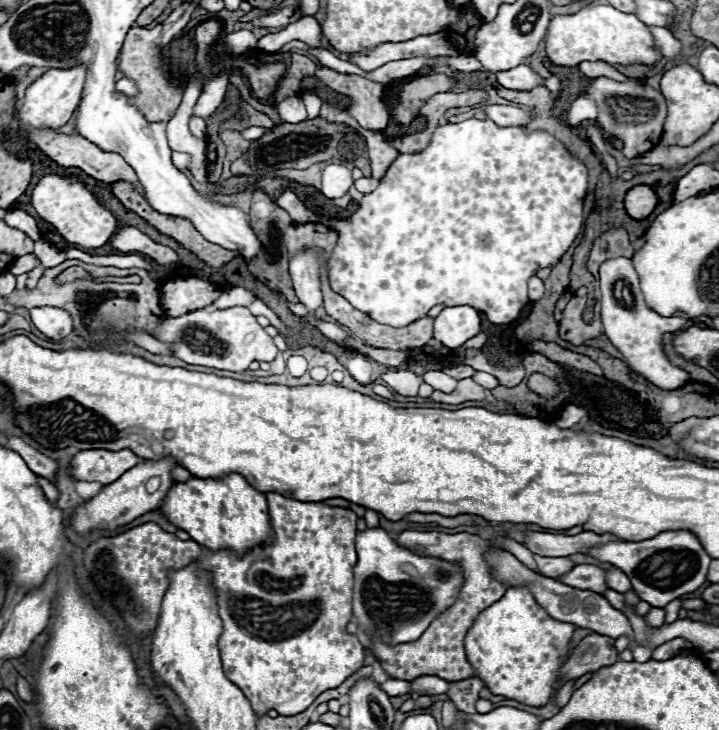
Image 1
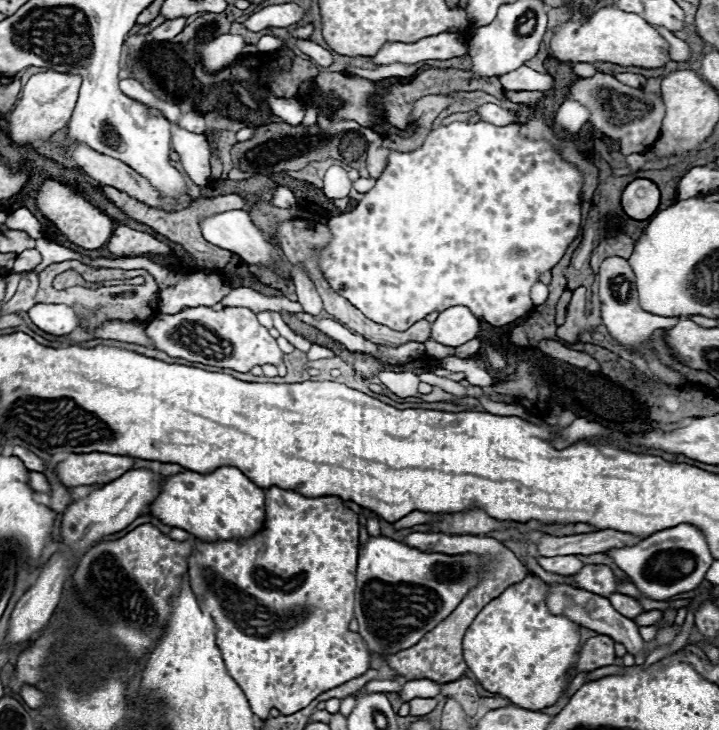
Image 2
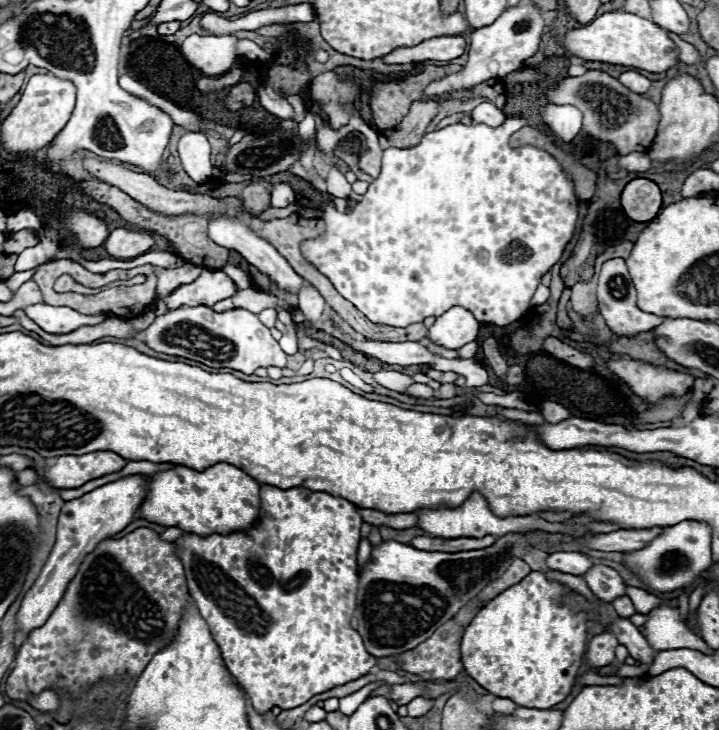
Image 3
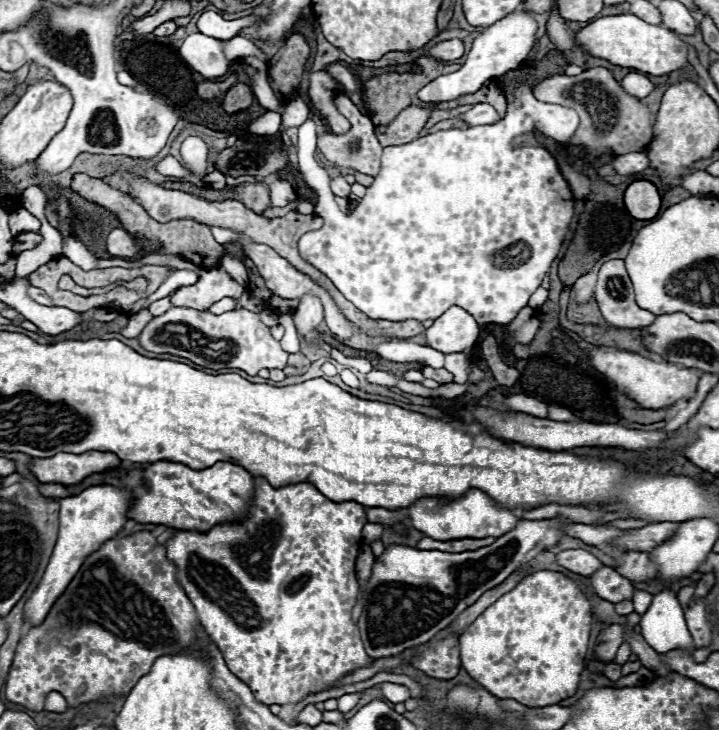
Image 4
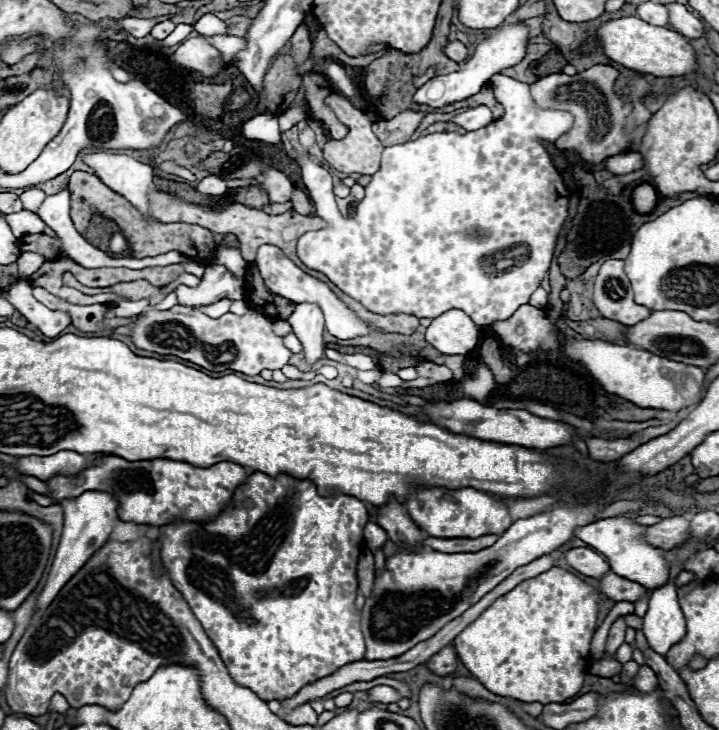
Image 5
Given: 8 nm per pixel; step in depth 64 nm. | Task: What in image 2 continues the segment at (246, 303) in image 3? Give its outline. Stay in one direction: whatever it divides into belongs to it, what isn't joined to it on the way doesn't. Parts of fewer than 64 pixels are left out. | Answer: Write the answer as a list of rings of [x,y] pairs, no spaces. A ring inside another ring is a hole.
[[[244,286],[234,288],[226,298],[220,300],[220,304],[224,308],[228,308],[228,306],[242,306],[242,308],[258,310],[258,312],[262,312],[262,310],[276,310],[276,312],[286,310],[290,314],[302,314],[304,312],[298,302],[290,302],[284,296],[280,296],[280,298],[268,298],[268,296],[260,294],[260,292],[256,292],[252,288],[244,288]]]

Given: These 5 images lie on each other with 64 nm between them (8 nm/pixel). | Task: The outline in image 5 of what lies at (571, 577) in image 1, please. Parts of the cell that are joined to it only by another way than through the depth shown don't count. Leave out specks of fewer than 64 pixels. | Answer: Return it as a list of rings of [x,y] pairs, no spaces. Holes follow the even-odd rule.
[[[608,570],[602,578],[598,578],[600,582],[600,594],[608,596],[614,602],[636,602],[640,596],[646,594],[646,588],[630,582],[626,578],[620,578],[618,574],[614,574],[612,570]]]

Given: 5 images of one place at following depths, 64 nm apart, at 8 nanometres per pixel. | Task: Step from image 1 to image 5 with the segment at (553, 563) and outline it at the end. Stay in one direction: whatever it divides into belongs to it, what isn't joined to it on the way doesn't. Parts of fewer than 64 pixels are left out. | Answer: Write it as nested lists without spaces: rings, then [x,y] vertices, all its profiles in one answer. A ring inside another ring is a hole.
[[[572,548],[564,552],[564,562],[576,572],[590,578],[600,578],[610,570],[610,566],[590,548]]]

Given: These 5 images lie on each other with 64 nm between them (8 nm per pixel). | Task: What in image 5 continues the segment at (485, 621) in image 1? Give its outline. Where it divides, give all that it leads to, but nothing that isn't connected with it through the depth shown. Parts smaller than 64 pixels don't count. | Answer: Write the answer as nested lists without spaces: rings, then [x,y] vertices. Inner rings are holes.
[[[550,568],[492,602],[458,634],[454,646],[462,664],[490,692],[520,702],[564,702],[582,688],[598,602],[598,590],[562,568]]]

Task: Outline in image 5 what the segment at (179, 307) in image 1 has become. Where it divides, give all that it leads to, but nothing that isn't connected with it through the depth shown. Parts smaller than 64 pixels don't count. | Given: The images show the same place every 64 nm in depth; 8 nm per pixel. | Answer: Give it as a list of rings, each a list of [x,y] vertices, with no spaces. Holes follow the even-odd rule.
[[[212,264],[212,266],[206,266],[204,276],[200,278],[200,284],[196,288],[178,286],[174,292],[176,292],[176,300],[180,306],[200,308],[200,306],[214,304],[222,298],[242,300],[244,298],[244,282],[234,278],[224,266]]]

